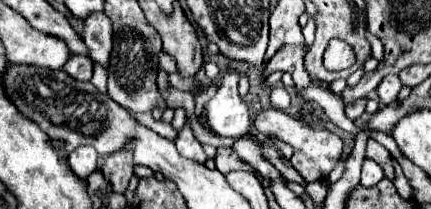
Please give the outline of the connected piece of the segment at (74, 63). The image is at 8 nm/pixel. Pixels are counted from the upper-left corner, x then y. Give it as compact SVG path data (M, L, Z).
M72 55L62 69L70 73L76 81L90 81L92 77L92 61L84 55Z

